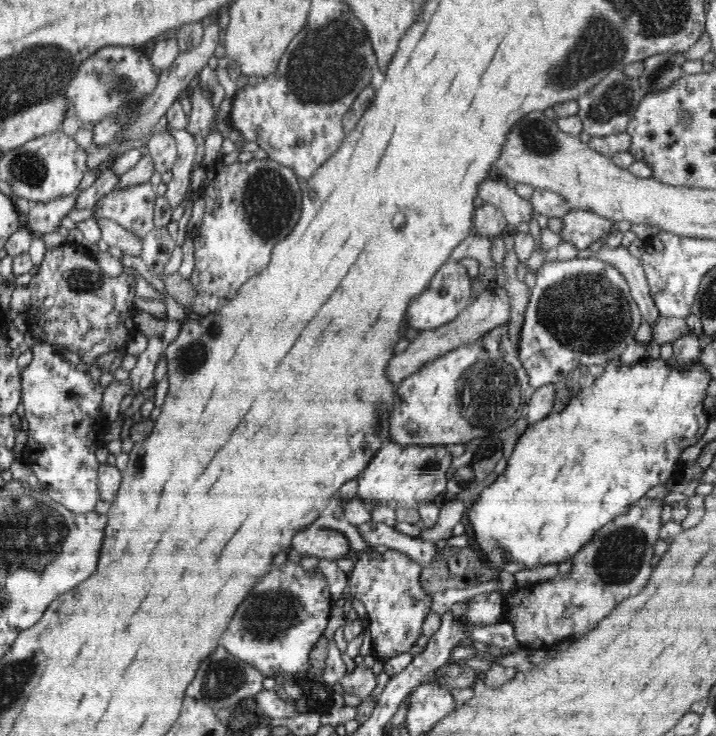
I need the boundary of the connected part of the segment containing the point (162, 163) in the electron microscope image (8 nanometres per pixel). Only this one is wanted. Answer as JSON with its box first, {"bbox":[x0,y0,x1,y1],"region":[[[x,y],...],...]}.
{"bbox":[146,129,178,173],"region":[[[161,129],[149,136],[146,145],[155,170],[160,173],[171,170],[178,156],[176,133]]]}

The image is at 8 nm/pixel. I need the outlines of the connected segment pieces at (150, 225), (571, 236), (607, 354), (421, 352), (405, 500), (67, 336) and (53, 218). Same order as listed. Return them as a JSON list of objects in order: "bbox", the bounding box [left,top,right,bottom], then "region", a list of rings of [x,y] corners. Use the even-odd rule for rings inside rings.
[{"bbox":[93,183,157,239],"region":[[[151,183],[112,190],[93,206],[95,218],[109,218],[143,239],[155,227],[157,195]]]},{"bbox":[559,208,615,250],"region":[[[572,208],[561,219],[563,226],[559,235],[578,250],[588,248],[595,240],[606,238],[615,224],[594,211]]]},{"bbox":[517,257,642,391],"region":[[[578,257],[545,261],[536,272],[536,282],[524,312],[520,348],[517,349],[518,359],[528,373],[532,391],[540,386],[560,384],[568,372],[582,365],[600,365],[614,356],[620,356],[630,343],[635,342],[634,335],[642,319],[624,275],[614,265],[593,258]]]},{"bbox":[386,287,511,385],"region":[[[502,287],[486,288],[453,321],[438,328],[420,332],[414,340],[410,341],[408,348],[400,356],[394,356],[388,362],[386,376],[393,384],[399,385],[412,373],[418,372],[427,362],[433,361],[435,358],[441,357],[459,346],[477,341],[494,327],[508,324],[510,317],[511,304],[509,294]]]},{"bbox":[357,440,465,509],"region":[[[386,440],[369,466],[360,474],[357,498],[373,509],[376,505],[388,505],[417,509],[420,503],[433,501],[438,494],[447,491],[446,472],[451,462],[465,452],[464,445],[396,445]]]},{"bbox":[27,244,137,365],"region":[[[83,244],[47,249],[38,272],[31,278],[27,330],[38,342],[63,346],[93,365],[102,354],[122,350],[137,334],[132,321],[136,281],[126,273],[111,277],[88,255]]]},{"bbox":[24,192,79,234],"region":[[[79,192],[49,202],[32,203],[29,212],[24,218],[26,229],[40,234],[56,231],[61,225],[60,220],[74,209],[79,198]]]}]

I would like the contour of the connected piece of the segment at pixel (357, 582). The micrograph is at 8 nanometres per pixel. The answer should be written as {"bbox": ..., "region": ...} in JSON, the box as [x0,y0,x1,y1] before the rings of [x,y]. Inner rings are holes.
{"bbox":[348,549,431,660],"region":[[[369,549],[354,560],[348,586],[353,598],[366,607],[372,639],[372,655],[384,660],[408,652],[421,636],[424,617],[431,611],[431,596],[420,586],[420,566],[407,554],[385,549]]]}

